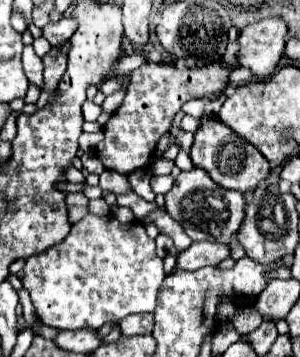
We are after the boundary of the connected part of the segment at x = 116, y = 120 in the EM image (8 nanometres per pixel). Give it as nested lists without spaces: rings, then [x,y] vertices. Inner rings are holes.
[[[222,59],[198,69],[178,69],[166,63],[146,63],[132,71],[132,81],[122,105],[116,113],[112,113],[110,121],[102,129],[104,139],[94,149],[96,157],[104,163],[106,169],[122,175],[130,175],[136,169],[148,167],[160,137],[170,131],[174,115],[180,111],[180,107],[194,97],[210,95],[216,99],[216,93],[228,83],[228,75],[230,71],[222,65]]]

